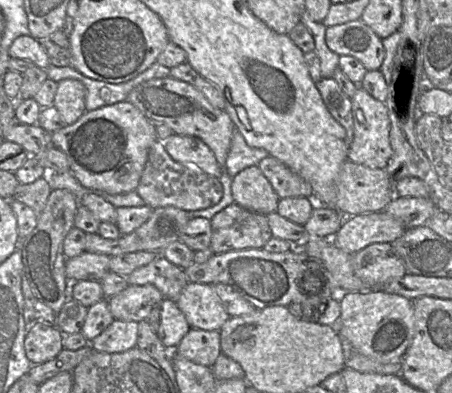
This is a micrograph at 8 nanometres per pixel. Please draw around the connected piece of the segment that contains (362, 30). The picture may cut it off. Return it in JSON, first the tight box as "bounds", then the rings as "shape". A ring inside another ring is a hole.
{"bounds":[325,19,385,70],"shape":[[[361,19],[326,27],[325,42],[339,56],[352,56],[369,70],[378,70],[385,57],[382,39]]]}

